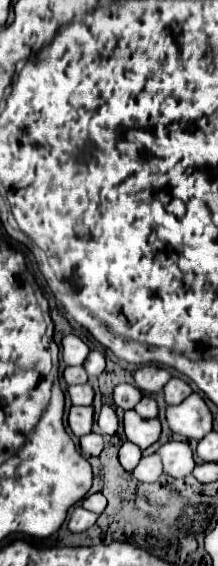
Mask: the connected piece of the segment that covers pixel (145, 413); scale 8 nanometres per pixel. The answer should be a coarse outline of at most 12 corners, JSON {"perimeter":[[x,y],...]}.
{"perimeter":[[151,397],[137,403],[137,411],[143,419],[157,417],[157,403]]}

